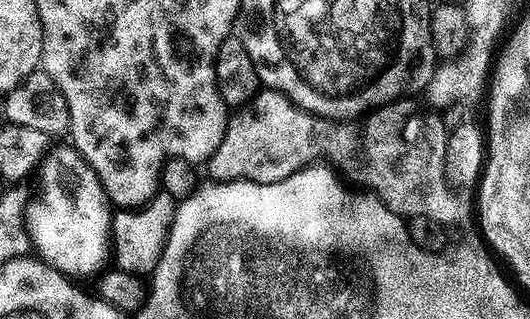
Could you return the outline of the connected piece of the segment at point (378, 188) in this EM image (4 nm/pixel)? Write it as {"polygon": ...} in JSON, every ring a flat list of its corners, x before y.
{"polygon":[[260,90,244,107,236,107,230,112,221,145,217,145,217,149,205,160,206,178,216,183,242,179,272,183,285,181,285,177,297,173,302,167,324,163,334,168,348,184,356,183,351,185,374,195,393,213,402,215,404,220,429,217,438,223,450,224,450,219,455,215,455,195,447,189,449,183,443,177,448,126,431,115,415,111,413,104,403,102,385,103,354,119,322,119,320,115,302,111,280,91]]}

